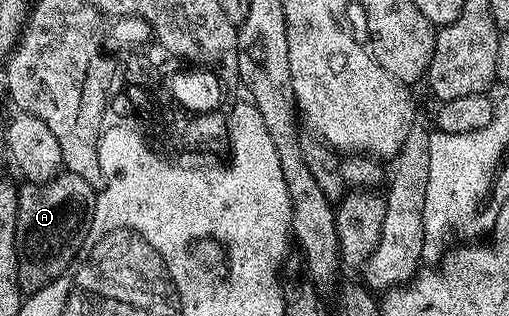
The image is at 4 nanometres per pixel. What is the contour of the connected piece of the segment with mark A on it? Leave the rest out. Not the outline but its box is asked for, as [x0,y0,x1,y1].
[16,172,95,295]

